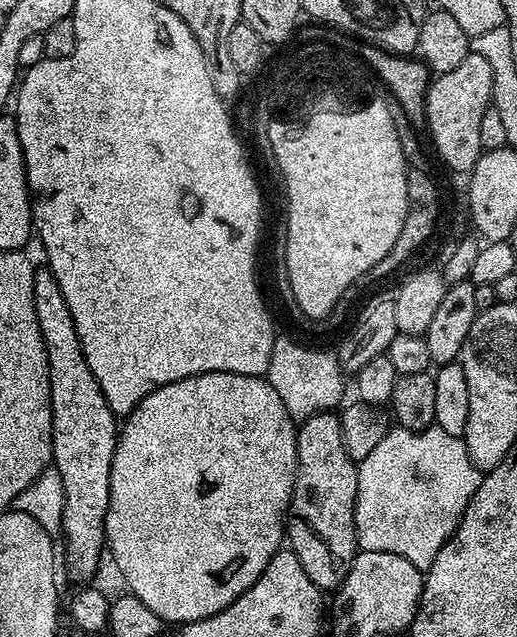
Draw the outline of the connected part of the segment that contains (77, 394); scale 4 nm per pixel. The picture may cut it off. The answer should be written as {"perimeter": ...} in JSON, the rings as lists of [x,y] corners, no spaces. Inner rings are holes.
{"perimeter":[[[40,268],[34,276],[34,312],[38,316],[38,328],[44,341],[44,351],[48,357],[48,379],[52,393],[52,466],[62,476],[62,492],[64,507],[62,508],[62,539],[64,550],[62,562],[68,565],[68,574],[72,578],[88,580],[100,566],[100,553],[106,550],[104,521],[110,504],[110,468],[116,451],[118,437],[118,418],[112,413],[108,401],[104,399],[98,380],[94,380],[94,372],[90,372],[90,364],[86,364],[82,344],[78,340],[78,332],[74,328],[74,316],[70,316],[70,308],[66,308],[66,296],[62,296],[62,288],[58,288],[58,280],[54,280],[51,270]]]}

